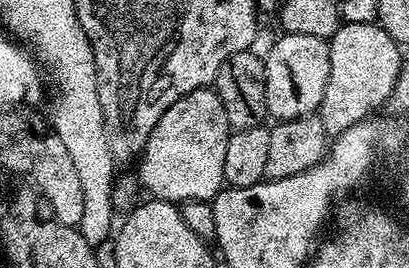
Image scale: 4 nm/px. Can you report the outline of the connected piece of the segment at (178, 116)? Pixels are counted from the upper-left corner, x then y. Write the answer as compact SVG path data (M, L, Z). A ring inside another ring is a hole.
M214 88L198 89L173 103L149 135L138 158L139 181L152 198L182 203L211 201L224 188L225 143L233 130Z

